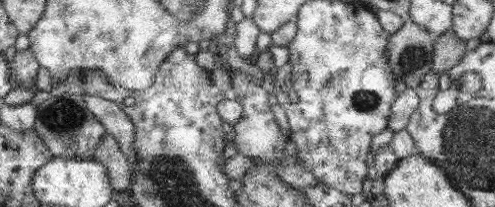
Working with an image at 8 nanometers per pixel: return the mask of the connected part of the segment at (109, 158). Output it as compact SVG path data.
M107 132L97 147L96 158L104 162L109 169L109 178L112 179L113 189L125 190L129 188L132 180L131 167L127 156L123 154L119 140L113 134Z

